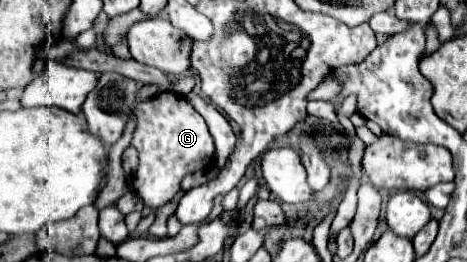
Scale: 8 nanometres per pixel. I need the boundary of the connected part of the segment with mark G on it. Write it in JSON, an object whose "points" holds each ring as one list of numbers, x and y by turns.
{"points":[[160,93,140,105,136,103,134,115,138,123,132,135,132,147,138,151,140,165,136,179,132,179,132,189,148,207,162,207,180,191,180,181,188,173,210,167,214,141,204,117,200,117,200,113,176,93]]}

